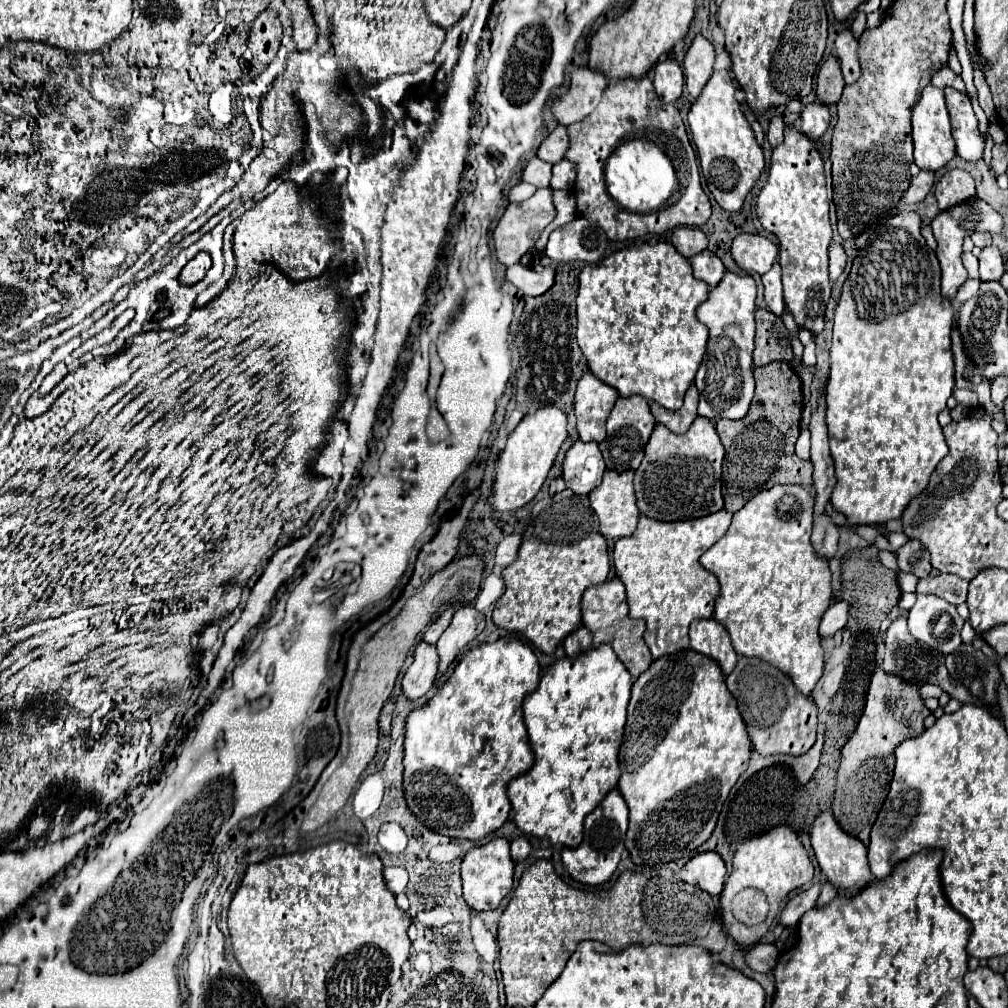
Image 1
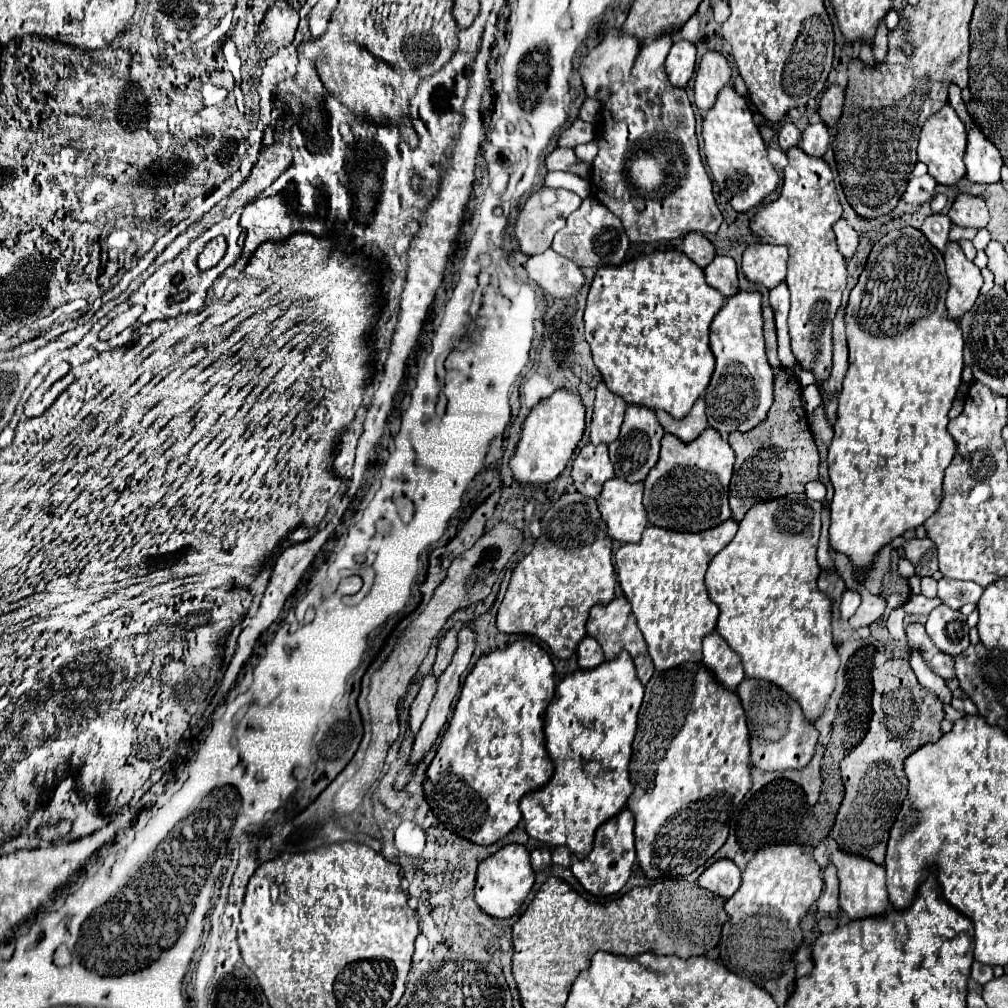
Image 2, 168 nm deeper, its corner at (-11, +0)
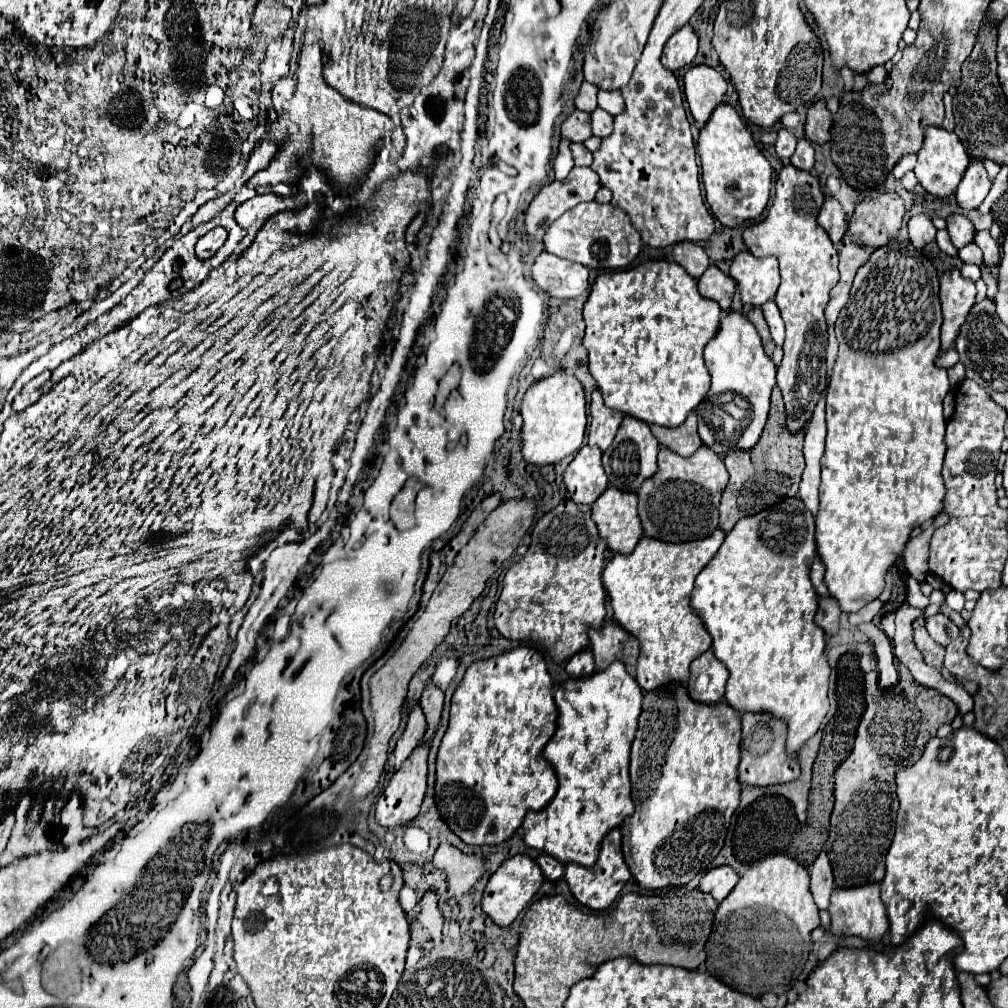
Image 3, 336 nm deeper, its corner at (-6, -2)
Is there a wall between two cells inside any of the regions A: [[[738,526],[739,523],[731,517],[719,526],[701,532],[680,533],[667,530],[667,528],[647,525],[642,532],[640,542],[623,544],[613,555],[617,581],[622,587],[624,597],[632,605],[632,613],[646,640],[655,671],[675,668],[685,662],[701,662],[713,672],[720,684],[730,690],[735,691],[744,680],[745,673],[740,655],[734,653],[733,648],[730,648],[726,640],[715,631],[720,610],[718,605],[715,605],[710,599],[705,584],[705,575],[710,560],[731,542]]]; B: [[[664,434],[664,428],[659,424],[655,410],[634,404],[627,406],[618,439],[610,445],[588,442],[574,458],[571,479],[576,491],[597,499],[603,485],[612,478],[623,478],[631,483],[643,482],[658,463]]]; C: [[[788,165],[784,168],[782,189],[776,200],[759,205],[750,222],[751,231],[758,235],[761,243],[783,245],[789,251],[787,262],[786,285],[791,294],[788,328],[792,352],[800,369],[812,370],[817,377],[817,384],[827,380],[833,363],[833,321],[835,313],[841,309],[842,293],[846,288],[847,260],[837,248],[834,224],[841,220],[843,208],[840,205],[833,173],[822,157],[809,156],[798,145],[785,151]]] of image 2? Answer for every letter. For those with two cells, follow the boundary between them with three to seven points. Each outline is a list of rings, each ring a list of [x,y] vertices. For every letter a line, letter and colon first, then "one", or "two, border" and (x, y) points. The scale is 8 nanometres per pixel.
A: two, border (715, 631), (710, 632), (702, 640), (701, 661)
B: two, border (609, 445), (608, 456), (615, 476)
C: one

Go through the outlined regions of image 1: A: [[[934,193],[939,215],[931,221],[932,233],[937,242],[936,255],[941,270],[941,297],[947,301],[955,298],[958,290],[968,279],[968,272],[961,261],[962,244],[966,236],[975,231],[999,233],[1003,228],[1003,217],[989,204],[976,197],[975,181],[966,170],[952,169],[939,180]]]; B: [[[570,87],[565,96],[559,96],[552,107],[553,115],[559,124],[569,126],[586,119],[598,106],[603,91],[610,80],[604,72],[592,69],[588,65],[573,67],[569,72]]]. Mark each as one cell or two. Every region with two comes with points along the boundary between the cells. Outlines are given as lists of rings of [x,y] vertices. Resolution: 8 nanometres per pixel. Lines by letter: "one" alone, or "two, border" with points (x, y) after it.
A: two, border (976, 197), (968, 199), (948, 210), (940, 211)
B: one

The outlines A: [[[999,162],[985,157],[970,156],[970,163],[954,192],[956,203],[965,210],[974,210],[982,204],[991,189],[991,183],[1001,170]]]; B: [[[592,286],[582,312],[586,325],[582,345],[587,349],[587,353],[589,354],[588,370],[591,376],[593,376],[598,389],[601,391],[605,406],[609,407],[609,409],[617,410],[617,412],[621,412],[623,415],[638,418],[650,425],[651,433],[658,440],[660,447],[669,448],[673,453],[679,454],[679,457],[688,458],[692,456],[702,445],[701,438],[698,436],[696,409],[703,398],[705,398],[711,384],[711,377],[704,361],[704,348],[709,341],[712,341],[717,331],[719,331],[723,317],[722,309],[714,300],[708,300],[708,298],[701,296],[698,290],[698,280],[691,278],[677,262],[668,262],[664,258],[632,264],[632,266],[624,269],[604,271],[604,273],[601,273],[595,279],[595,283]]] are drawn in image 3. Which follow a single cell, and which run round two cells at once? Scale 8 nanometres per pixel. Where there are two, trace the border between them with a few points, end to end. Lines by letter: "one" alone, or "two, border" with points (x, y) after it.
A: two, border (970, 162), (978, 161), (991, 181)
B: two, border (695, 411), (692, 411), (675, 427), (664, 427), (655, 423), (650, 425)

